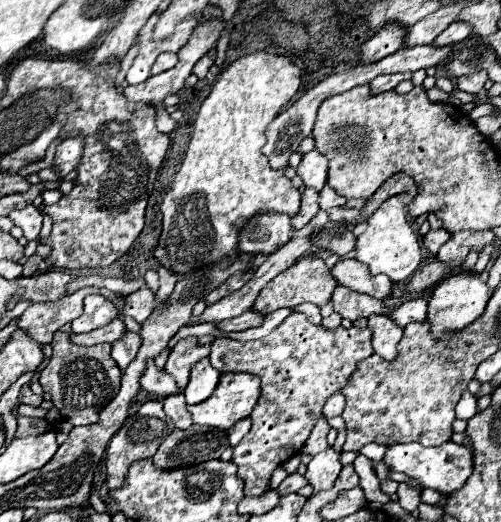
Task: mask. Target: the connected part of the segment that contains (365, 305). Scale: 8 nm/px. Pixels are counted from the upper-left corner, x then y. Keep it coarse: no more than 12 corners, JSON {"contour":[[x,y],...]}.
{"contour":[[340,284],[332,306],[348,320],[386,314],[382,300]]}

